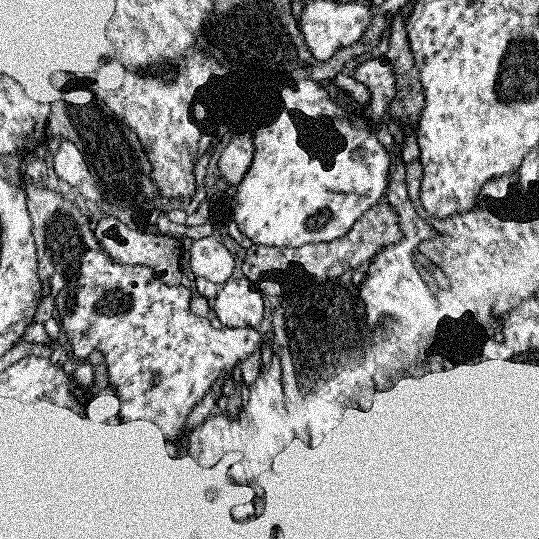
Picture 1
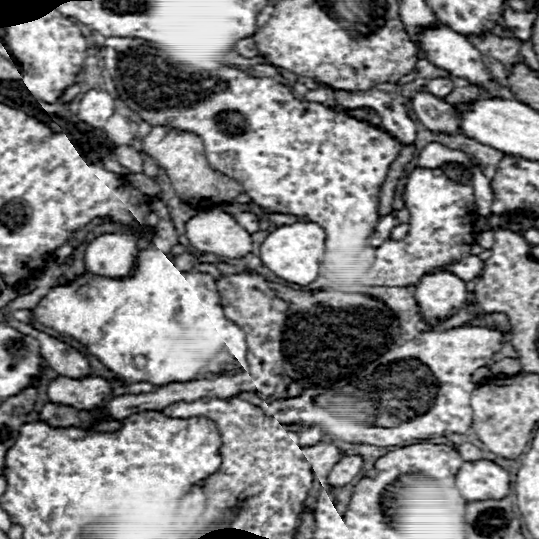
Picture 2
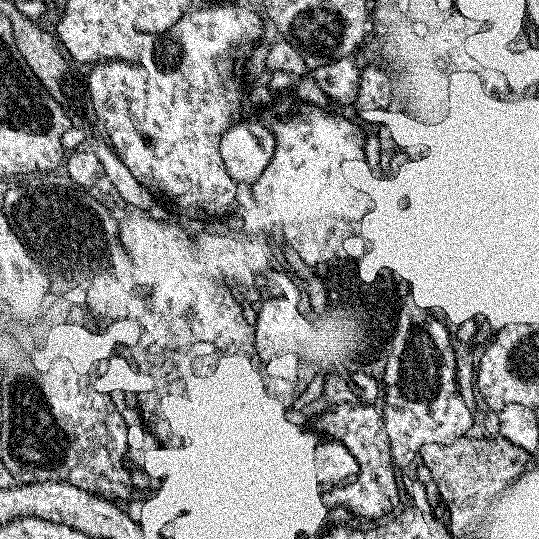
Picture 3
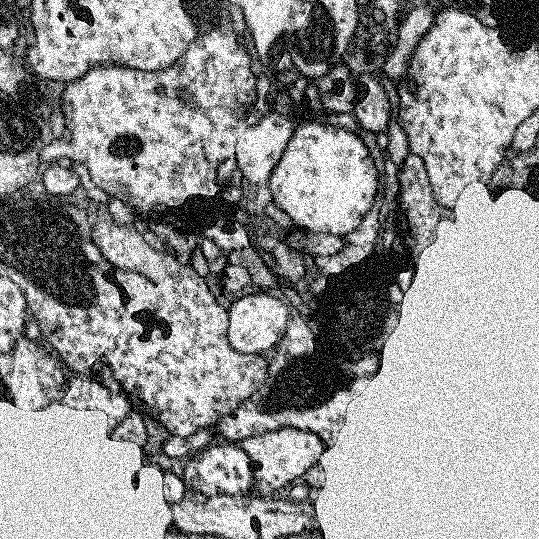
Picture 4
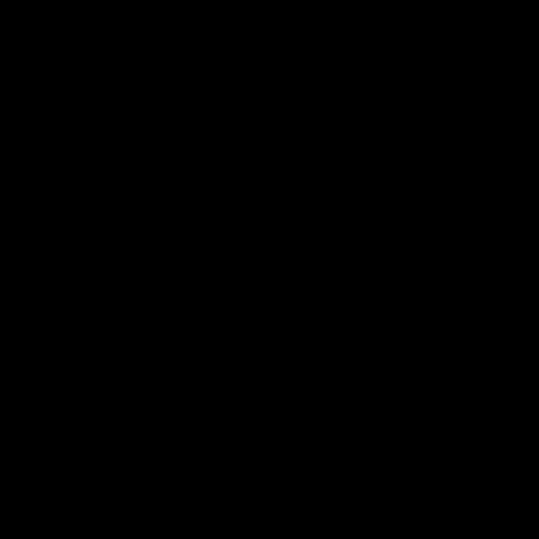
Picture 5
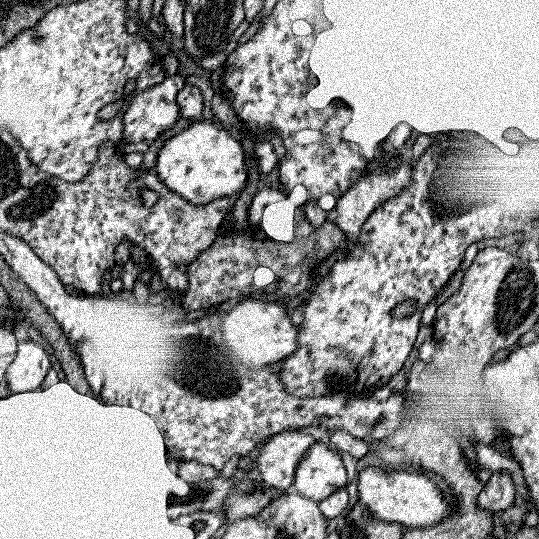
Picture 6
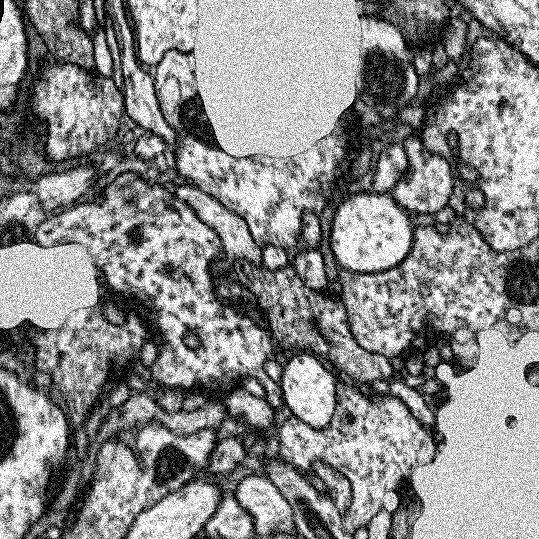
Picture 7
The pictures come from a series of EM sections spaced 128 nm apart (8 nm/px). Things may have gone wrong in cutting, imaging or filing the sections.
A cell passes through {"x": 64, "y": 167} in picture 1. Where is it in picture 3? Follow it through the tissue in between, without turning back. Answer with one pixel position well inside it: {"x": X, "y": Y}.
{"x": 84, "y": 169}

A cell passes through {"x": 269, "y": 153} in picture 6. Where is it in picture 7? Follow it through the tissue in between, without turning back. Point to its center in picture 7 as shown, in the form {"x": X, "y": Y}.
{"x": 311, "y": 228}

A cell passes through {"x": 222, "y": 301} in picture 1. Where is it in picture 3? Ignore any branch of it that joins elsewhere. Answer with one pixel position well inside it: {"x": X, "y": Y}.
{"x": 286, "y": 330}

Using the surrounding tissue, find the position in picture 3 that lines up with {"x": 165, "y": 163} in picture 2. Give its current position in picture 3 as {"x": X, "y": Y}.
{"x": 148, "y": 230}

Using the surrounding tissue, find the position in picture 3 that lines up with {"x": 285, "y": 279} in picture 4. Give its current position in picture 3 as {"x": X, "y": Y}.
{"x": 297, "y": 267}

